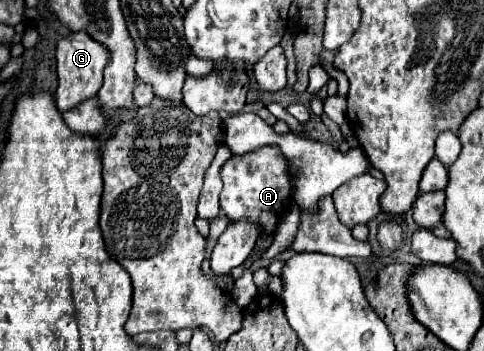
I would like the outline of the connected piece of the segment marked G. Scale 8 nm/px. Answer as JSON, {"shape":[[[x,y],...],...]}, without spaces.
{"shape":[[[79,30],[73,32],[67,38],[61,38],[57,42],[57,74],[59,74],[59,86],[55,92],[57,108],[61,112],[71,110],[71,106],[77,106],[79,102],[95,96],[103,84],[103,70],[111,58],[111,52],[105,44],[91,38],[87,32]]]}

